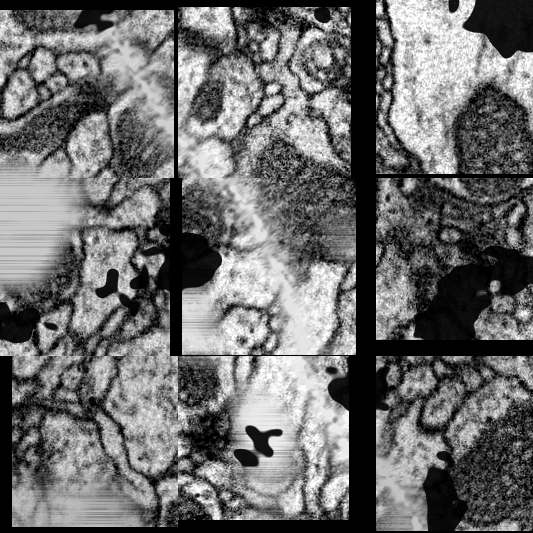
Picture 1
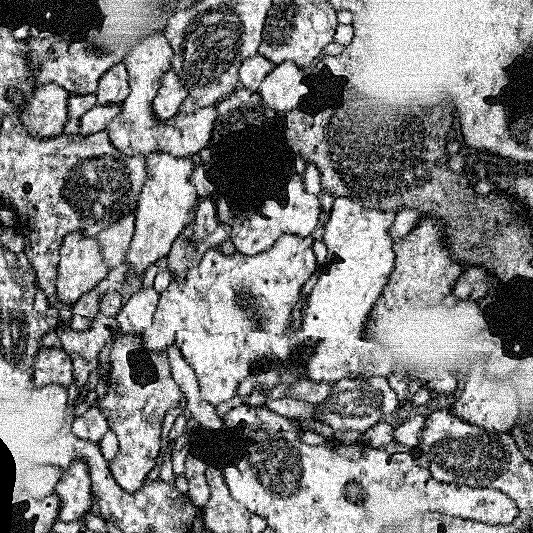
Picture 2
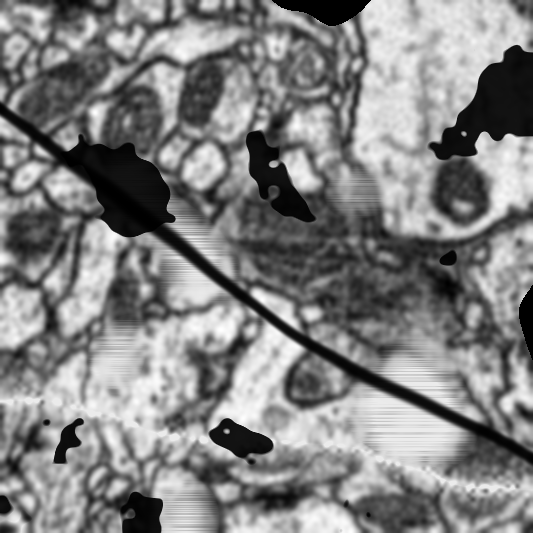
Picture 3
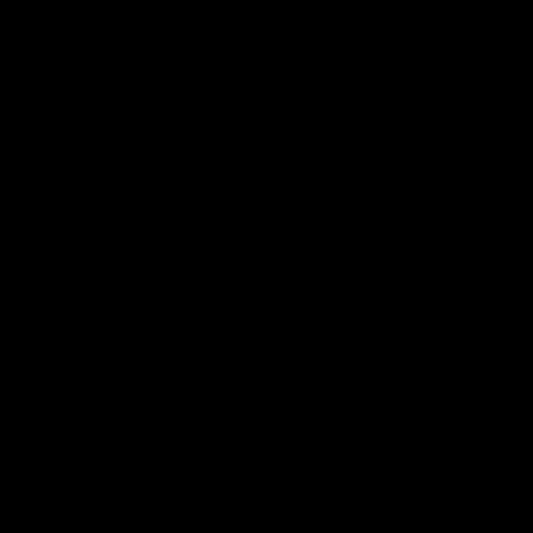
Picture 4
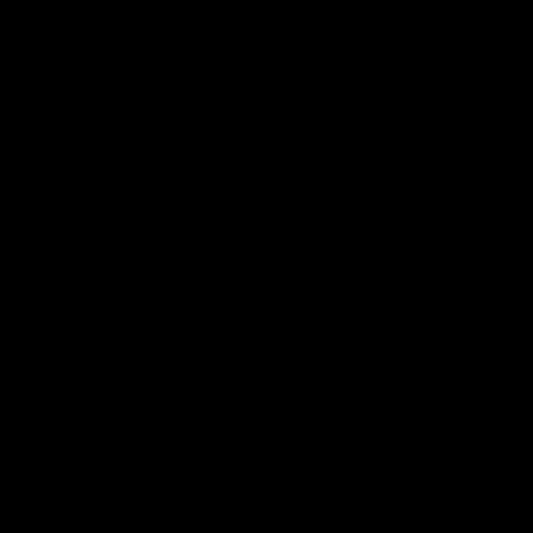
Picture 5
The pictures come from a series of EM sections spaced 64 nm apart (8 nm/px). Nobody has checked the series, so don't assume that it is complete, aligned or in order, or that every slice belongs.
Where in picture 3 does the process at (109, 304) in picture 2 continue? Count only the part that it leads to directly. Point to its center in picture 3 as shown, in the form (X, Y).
(37, 353)

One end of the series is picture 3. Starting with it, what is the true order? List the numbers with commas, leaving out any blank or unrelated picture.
3, 2, 1

